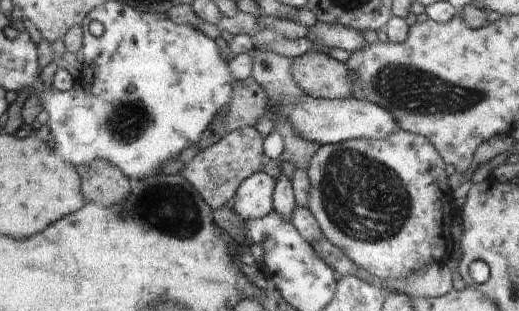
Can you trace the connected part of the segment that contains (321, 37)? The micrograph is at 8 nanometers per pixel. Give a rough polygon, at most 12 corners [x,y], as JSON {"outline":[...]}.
{"outline":[[315,24],[308,38],[319,49],[354,52],[367,42],[361,31]]}

